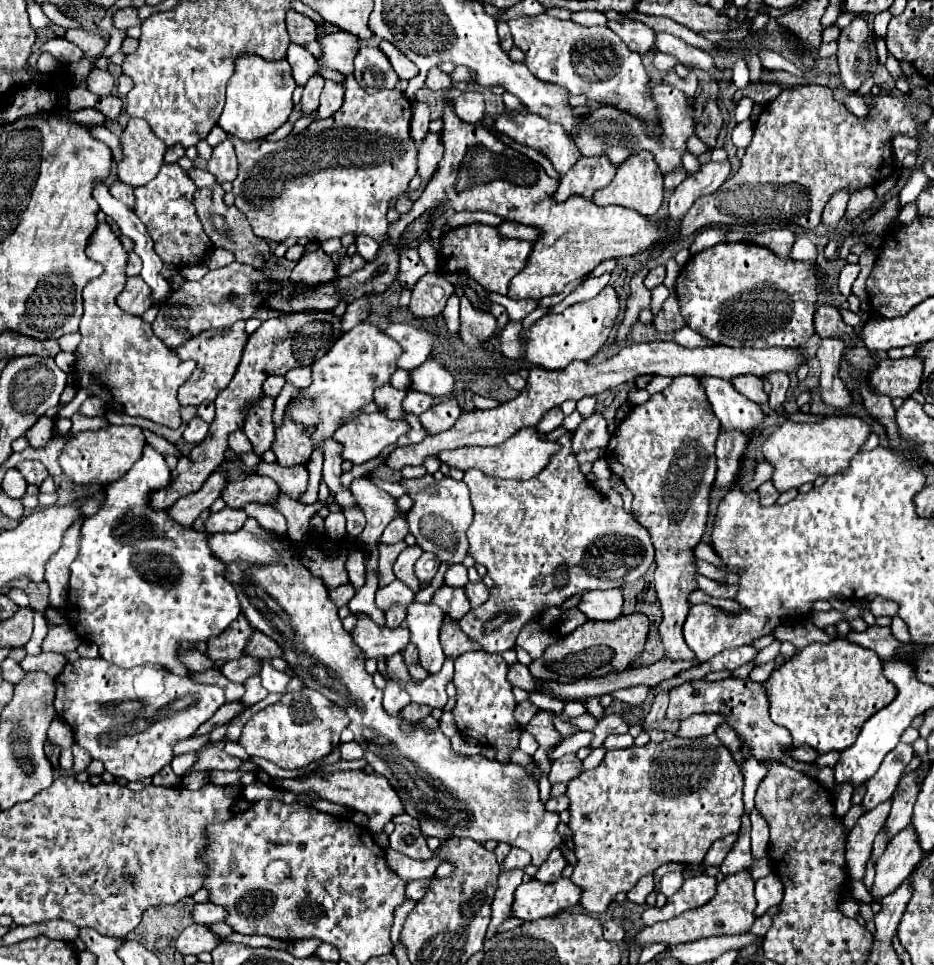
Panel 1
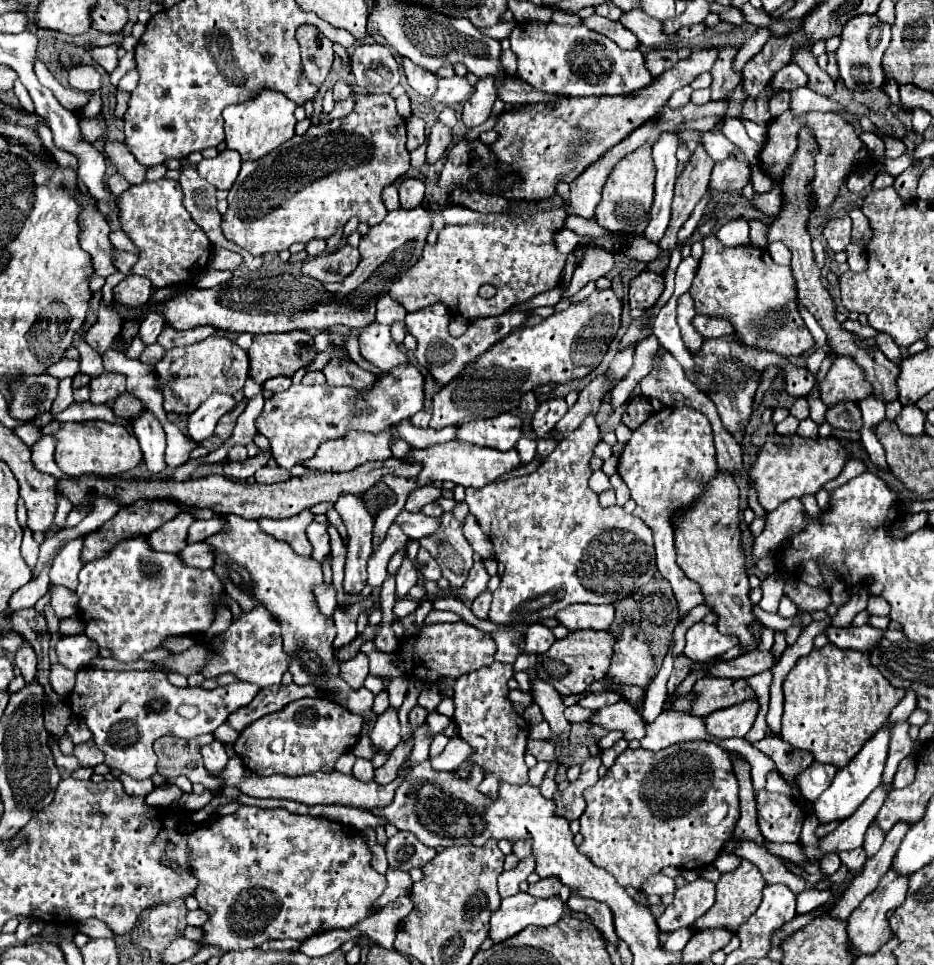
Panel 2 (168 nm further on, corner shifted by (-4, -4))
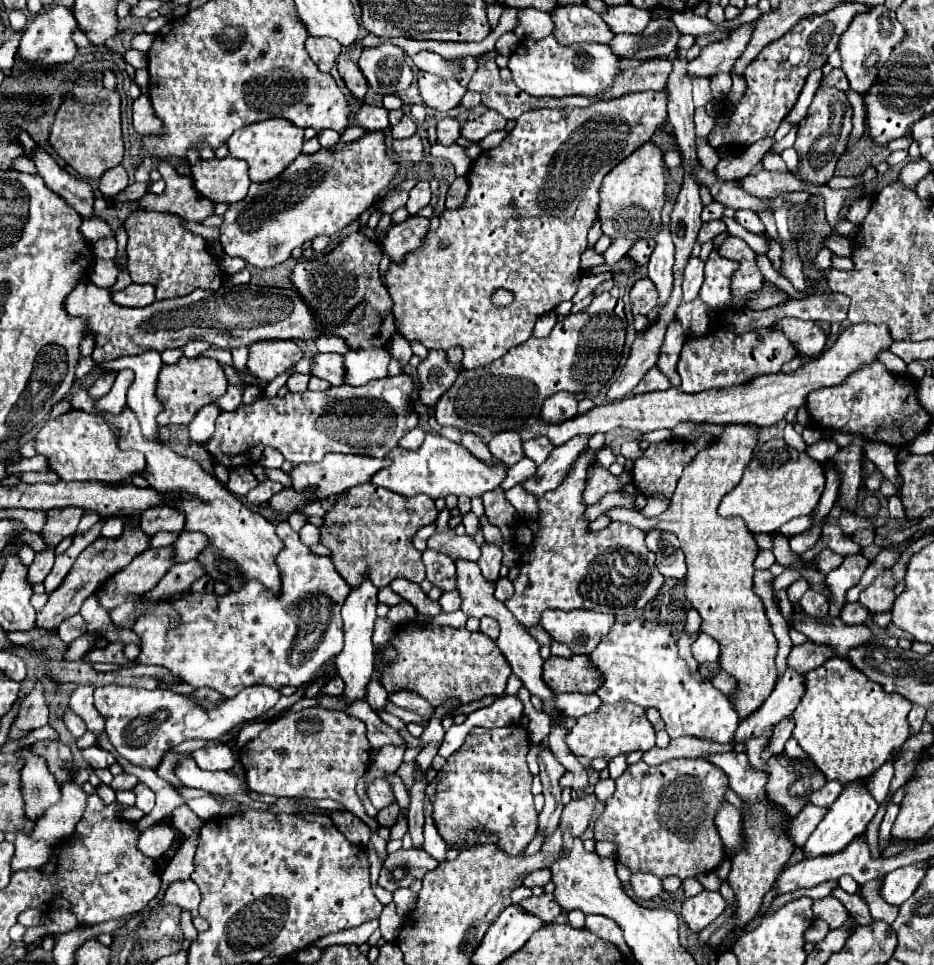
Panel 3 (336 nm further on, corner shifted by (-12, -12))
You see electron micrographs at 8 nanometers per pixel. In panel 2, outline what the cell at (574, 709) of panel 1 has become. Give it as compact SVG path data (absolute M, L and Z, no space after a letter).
M543 720L538 725L532 726L529 733L530 739L550 739L552 730L549 724Z

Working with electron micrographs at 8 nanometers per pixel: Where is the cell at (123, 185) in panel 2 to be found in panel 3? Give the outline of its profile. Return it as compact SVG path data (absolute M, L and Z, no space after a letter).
M114 166L108 172L104 172L102 178L100 178L100 184L98 184L100 192L106 198L112 198L112 196L120 194L126 186L128 186L128 174L122 166Z

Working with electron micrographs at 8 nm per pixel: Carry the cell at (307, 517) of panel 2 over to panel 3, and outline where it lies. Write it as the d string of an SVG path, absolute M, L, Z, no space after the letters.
M278 522L276 534L284 542L282 552L276 558L282 576L282 590L274 594L264 584L250 580L236 592L226 592L224 596L216 592L192 592L188 590L180 600L174 602L174 610L178 614L178 626L170 626L168 616L146 614L136 620L132 626L134 634L140 638L140 654L138 664L154 664L166 668L170 674L180 678L182 682L202 688L208 686L224 698L234 698L242 688L264 684L274 690L284 686L302 686L316 678L318 670L334 658L342 650L342 618L340 608L350 592L350 586L336 574L332 560L328 556L314 556L310 554L308 546L304 546L298 534L290 528L290 524Z

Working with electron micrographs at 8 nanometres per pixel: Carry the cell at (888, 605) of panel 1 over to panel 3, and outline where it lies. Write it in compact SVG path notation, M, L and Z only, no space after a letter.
M884 570L880 576L874 578L874 582L860 592L860 602L872 612L872 614L880 614L880 612L888 612L894 604L894 588L896 588L896 580L892 576L890 570Z

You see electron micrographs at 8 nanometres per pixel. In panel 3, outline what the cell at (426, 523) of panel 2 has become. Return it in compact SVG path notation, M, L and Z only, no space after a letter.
M452 528L444 534L434 534L428 540L428 548L434 548L434 550L440 550L440 552L448 554L452 560L460 558L460 560L476 562L480 558L480 546L474 542L474 538L456 536Z

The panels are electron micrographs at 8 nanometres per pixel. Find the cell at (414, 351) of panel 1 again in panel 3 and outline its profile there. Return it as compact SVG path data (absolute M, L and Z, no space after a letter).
M368 348L368 350L350 350L344 354L344 384L362 386L372 380L386 376L386 366L390 364L390 352L386 348Z

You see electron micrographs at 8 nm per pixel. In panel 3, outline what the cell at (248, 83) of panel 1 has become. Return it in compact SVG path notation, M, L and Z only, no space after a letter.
M274 118L274 120L264 120L236 130L228 138L228 148L232 156L248 162L248 176L252 182L268 182L280 176L288 168L288 164L292 164L300 156L302 136L304 136L304 130L300 130L298 126L292 126L282 118Z

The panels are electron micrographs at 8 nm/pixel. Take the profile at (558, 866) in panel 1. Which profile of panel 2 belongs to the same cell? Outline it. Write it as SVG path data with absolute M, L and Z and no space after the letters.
M550 876L550 878L544 878L536 884L530 884L528 888L528 894L536 896L536 898L548 898L552 894L558 894L562 888L562 882L556 878L556 876Z

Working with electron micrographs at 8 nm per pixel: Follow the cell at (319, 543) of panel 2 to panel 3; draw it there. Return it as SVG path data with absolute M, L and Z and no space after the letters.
M306 524L300 532L300 540L306 544L306 546L312 546L312 544L320 544L320 530L312 524Z

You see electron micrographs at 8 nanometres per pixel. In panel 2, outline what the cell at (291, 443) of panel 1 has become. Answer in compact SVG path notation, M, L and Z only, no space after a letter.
M398 366L388 372L368 394L356 394L352 388L340 386L304 386L292 384L286 392L266 400L256 428L270 440L272 456L280 468L292 470L296 464L310 460L318 446L326 440L344 436L348 430L380 432L388 426L414 416L424 406L424 376L416 366Z

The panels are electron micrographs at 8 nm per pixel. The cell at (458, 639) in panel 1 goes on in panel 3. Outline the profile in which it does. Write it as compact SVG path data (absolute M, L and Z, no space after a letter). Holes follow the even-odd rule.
M416 622L400 626L390 642L378 646L374 664L380 672L380 684L386 688L386 692L392 694L408 690L420 694L432 704L432 708L438 708L452 698L460 704L470 704L486 696L502 696L508 676L512 674L496 642L490 640L486 634L468 632L466 628L448 628ZM388 646L396 650L396 658L390 662L382 662L382 652Z

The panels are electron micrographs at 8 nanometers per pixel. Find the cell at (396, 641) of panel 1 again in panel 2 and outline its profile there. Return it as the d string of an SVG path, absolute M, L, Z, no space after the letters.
M360 652L356 658L348 660L348 662L342 662L340 666L340 672L342 672L342 678L356 690L364 684L364 678L368 676L368 656L364 652Z

